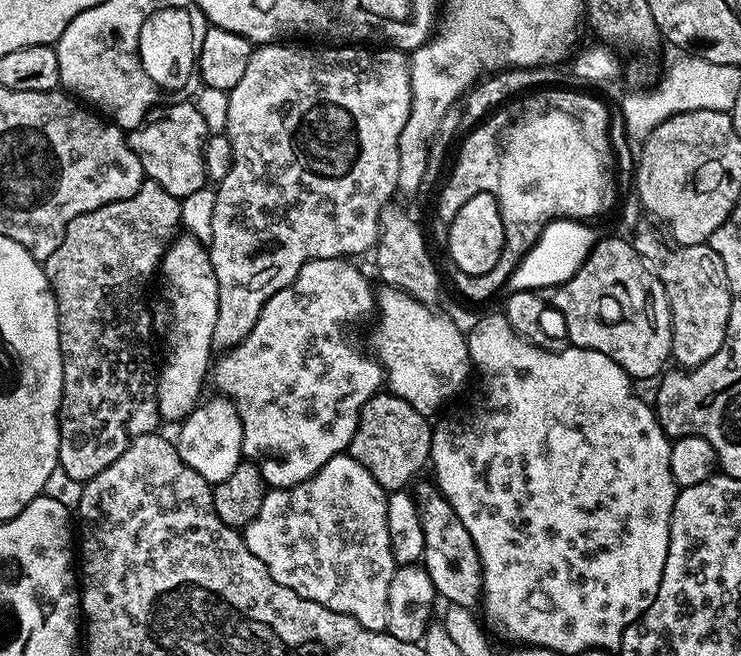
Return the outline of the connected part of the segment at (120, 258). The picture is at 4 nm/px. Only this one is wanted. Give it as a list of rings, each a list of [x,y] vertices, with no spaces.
[[[145,179],[139,190],[130,198],[122,198],[110,202],[106,206],[98,206],[98,210],[90,210],[86,214],[78,214],[70,226],[66,226],[66,234],[62,238],[62,246],[50,254],[48,260],[43,261],[42,267],[48,285],[52,288],[52,293],[56,299],[56,317],[58,318],[58,330],[60,331],[60,353],[64,363],[64,385],[62,386],[62,398],[60,399],[60,462],[59,468],[66,470],[70,478],[81,482],[87,482],[102,474],[126,446],[134,438],[138,438],[147,432],[156,432],[161,427],[159,402],[157,400],[157,381],[158,381],[158,360],[152,353],[152,312],[144,305],[144,287],[148,284],[148,279],[152,275],[157,275],[161,267],[166,249],[171,245],[174,237],[181,231],[182,221],[180,218],[180,200],[171,196],[158,182]]]

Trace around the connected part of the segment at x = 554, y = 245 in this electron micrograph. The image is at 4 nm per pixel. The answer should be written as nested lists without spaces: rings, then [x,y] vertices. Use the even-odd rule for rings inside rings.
[[[561,218],[545,225],[535,245],[512,272],[506,285],[507,291],[541,291],[544,288],[550,290],[568,281],[584,264],[596,241],[596,234],[584,224],[587,223],[574,218]]]

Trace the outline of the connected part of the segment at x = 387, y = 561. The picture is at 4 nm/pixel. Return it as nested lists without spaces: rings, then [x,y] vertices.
[[[347,454],[330,458],[318,474],[293,488],[272,488],[265,495],[262,510],[242,530],[250,554],[270,570],[274,582],[294,590],[310,602],[318,602],[335,612],[354,618],[366,630],[383,632],[388,627],[386,606],[390,598],[390,582],[397,562],[390,546],[390,530],[386,522],[389,493],[359,462]]]

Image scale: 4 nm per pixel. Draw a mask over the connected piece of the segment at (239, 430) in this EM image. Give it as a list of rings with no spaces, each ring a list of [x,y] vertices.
[[[219,394],[214,398],[197,404],[193,412],[179,425],[180,437],[175,437],[174,440],[182,460],[213,486],[230,478],[244,456],[244,423],[240,421],[235,404]]]

